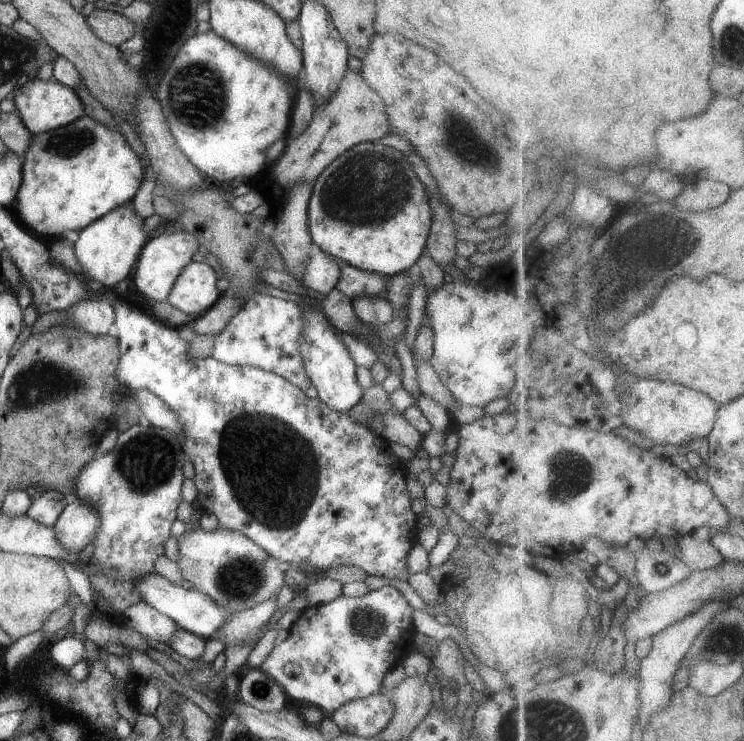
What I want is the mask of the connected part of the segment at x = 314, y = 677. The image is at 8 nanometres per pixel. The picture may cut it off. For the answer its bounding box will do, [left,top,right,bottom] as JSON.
[259,585,416,714]

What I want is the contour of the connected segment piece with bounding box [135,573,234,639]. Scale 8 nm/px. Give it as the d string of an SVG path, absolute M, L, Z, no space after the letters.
M158 573L147 574L136 581L135 590L138 591L142 601L146 601L152 608L171 618L180 629L190 631L205 639L212 638L214 631L218 630L234 613L213 601L209 596L194 589L188 590L181 583L171 582Z

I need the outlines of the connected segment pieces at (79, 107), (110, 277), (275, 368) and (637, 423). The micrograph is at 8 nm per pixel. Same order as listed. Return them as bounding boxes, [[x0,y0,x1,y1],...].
[[11,77,84,135],[75,202,148,289],[211,295,311,391],[622,378,720,444]]

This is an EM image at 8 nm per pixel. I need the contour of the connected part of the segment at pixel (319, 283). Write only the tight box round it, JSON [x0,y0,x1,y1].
[298,246,342,295]

